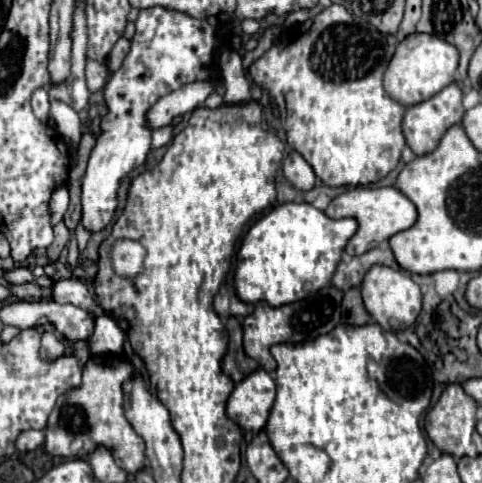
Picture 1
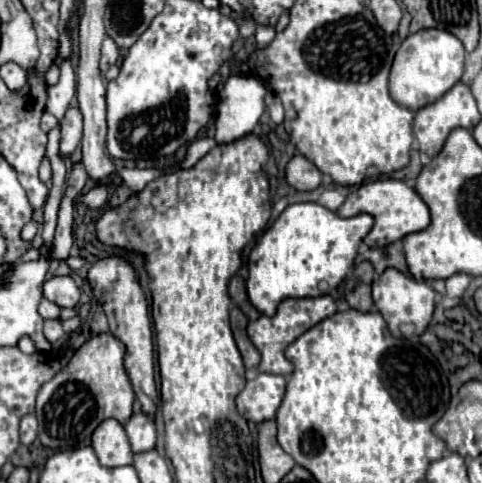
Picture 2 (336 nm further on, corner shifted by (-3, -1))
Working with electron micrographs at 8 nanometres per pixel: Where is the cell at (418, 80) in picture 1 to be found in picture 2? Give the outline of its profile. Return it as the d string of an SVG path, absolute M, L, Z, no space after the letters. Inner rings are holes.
M420 29L408 35L392 63L390 71L390 97L410 111L418 111L438 101L464 73L464 45L452 33L442 29Z

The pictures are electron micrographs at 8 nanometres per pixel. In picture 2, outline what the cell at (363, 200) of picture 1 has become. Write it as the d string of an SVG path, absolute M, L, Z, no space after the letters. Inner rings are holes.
M376 179L376 181L364 183L356 193L350 193L344 205L338 209L340 217L354 217L360 213L368 213L374 217L374 227L364 239L368 247L392 245L394 241L400 241L402 237L422 231L430 225L428 205L422 201L422 197L412 187L408 187L400 179Z

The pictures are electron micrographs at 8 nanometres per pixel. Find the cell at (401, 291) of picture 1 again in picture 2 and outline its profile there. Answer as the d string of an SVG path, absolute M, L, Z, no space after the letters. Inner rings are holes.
M386 269L374 283L372 283L372 297L374 305L382 313L384 321L388 323L388 329L394 337L400 337L400 327L406 323L412 323L416 327L416 335L422 335L432 321L434 313L434 289L428 287L426 283L420 283L412 277L406 277L398 269Z

